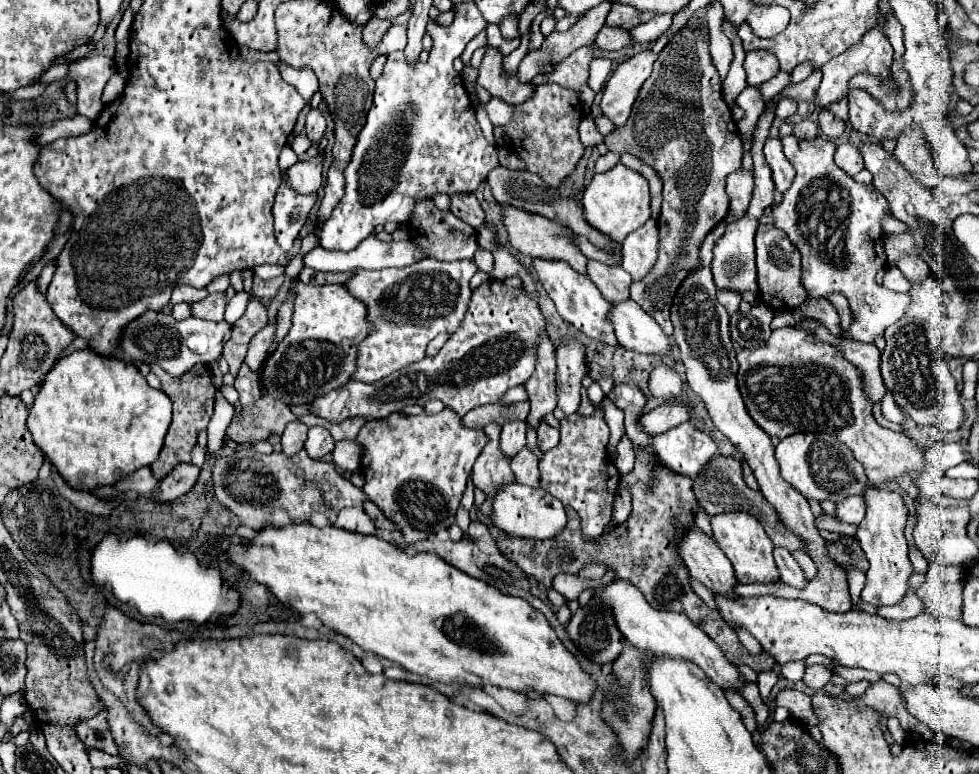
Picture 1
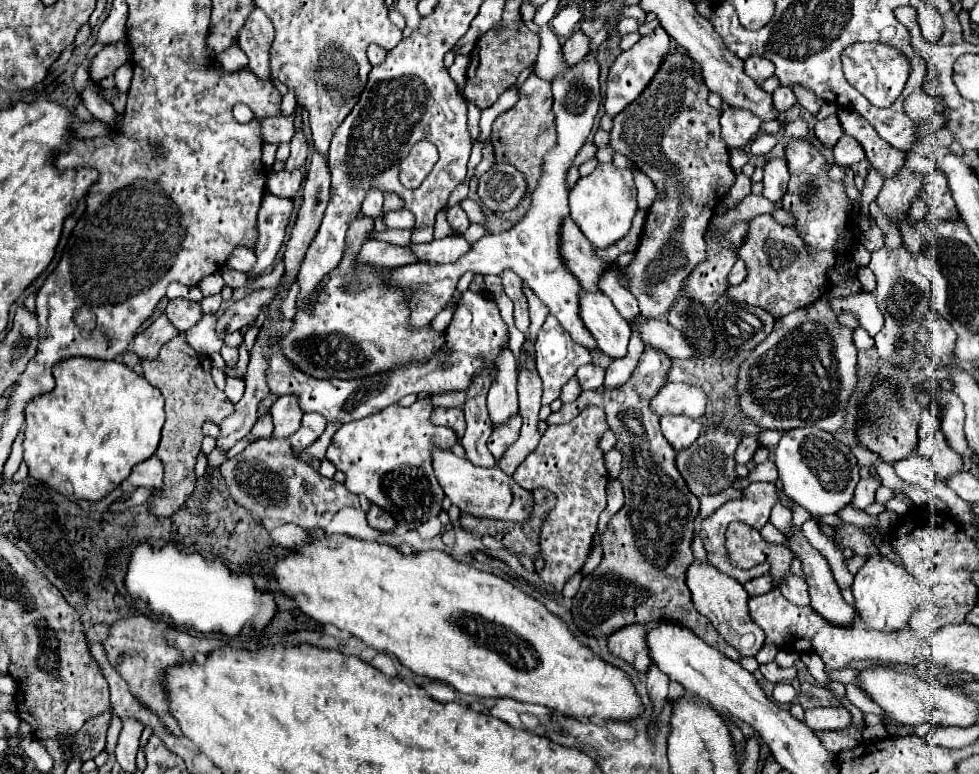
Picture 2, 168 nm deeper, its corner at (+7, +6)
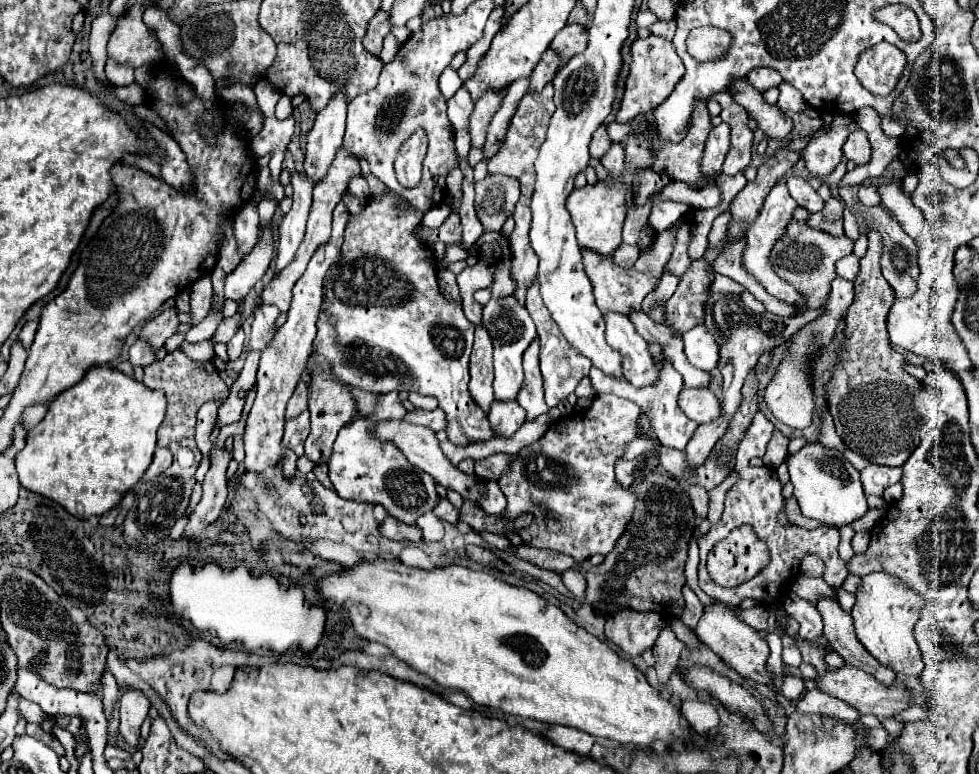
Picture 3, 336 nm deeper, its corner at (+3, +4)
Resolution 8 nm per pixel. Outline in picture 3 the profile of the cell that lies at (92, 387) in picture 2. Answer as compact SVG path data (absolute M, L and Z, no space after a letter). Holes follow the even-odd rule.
M107 365L93 367L93 371L85 373L81 383L69 387L69 391L63 391L49 403L43 421L27 435L27 445L17 453L15 461L21 487L57 501L71 515L81 519L107 513L143 477L145 469L149 467L165 411L167 399L161 389L149 389L133 377Z

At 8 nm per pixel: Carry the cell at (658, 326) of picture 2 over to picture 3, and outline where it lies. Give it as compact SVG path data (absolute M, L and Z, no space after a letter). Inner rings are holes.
M699 323L691 331L683 333L683 343L685 343L687 361L693 367L703 369L703 371L711 371L713 367L717 367L719 347L717 347L715 339L707 333L703 323Z

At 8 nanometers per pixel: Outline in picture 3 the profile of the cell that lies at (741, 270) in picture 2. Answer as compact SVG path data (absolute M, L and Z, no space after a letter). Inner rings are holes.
M779 181L779 183L769 191L769 195L767 195L767 199L765 199L765 205L763 205L763 209L761 209L761 213L759 213L759 217L755 219L753 227L749 229L749 233L747 233L747 247L745 247L745 251L743 251L743 267L745 267L745 271L749 271L749 275L753 275L753 277L767 289L769 295L773 295L773 297L777 297L777 299L781 299L781 301L785 301L785 303L791 303L791 305L803 301L803 297L801 297L801 293L799 293L795 287L791 287L789 283L785 283L785 281L771 269L769 251L771 251L773 243L785 233L785 227L787 227L787 223L791 221L791 213L793 213L795 207L797 207L797 203L791 199L789 189L785 187L785 181Z

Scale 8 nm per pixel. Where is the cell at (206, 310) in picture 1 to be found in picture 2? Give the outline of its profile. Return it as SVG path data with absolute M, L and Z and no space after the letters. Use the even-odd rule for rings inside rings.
M173 299L167 303L167 319L173 323L173 327L177 327L181 333L191 329L193 325L197 325L197 321L203 317L199 303L191 303L191 301L181 301L181 299Z

